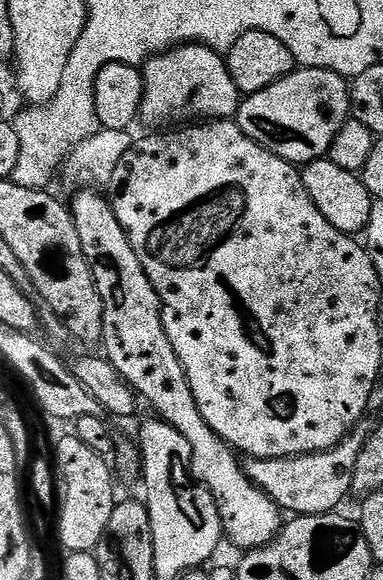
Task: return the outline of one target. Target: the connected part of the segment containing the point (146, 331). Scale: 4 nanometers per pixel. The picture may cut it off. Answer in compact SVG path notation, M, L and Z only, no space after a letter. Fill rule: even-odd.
M92 188L81 189L79 193L70 202L70 209L78 228L78 240L82 240L82 252L86 252L96 281L98 296L102 296L103 357L114 364L116 371L143 401L145 398L160 413L157 415L163 421L190 442L192 477L212 493L224 525L224 538L232 541L240 552L269 545L280 532L280 507L245 476L237 451L212 431L196 407L182 360L178 360L178 352L174 352L174 344L170 344L170 336L166 336L158 292L154 284L150 284L150 276L146 276L142 260L138 260L138 252L134 252L122 224L118 224L111 201Z

